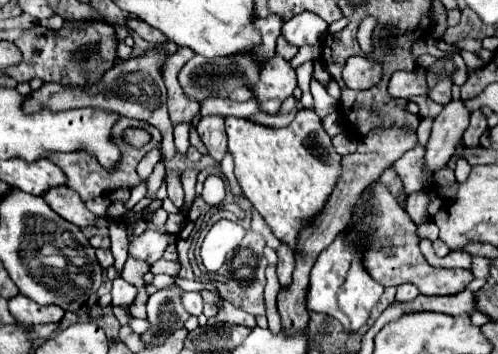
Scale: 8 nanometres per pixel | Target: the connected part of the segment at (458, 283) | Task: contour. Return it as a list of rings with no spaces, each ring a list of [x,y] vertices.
[[[375,182],[369,188],[369,198],[367,198],[373,214],[365,214],[359,224],[355,224],[351,230],[345,232],[347,244],[355,244],[363,252],[363,266],[365,270],[383,286],[399,286],[403,282],[411,282],[419,288],[421,294],[457,294],[461,292],[471,280],[473,274],[471,270],[465,268],[433,268],[425,262],[421,250],[419,250],[419,236],[417,236],[417,226],[409,218],[405,210],[397,204],[397,200],[383,188],[383,184]]]

